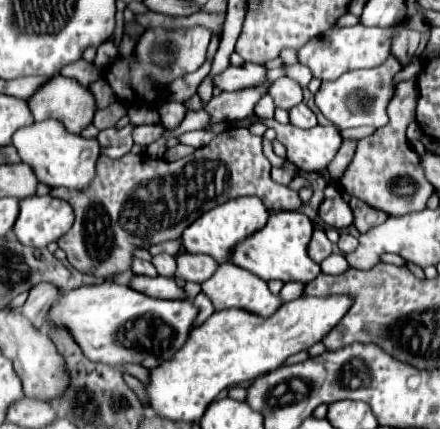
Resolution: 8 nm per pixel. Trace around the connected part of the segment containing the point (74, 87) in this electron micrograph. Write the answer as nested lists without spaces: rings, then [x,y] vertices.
[[[55,75],[51,81],[47,81],[31,99],[29,99],[29,109],[35,117],[35,121],[45,121],[45,119],[57,119],[61,121],[69,133],[81,133],[91,121],[97,111],[97,103],[89,87],[81,85],[77,79]]]

